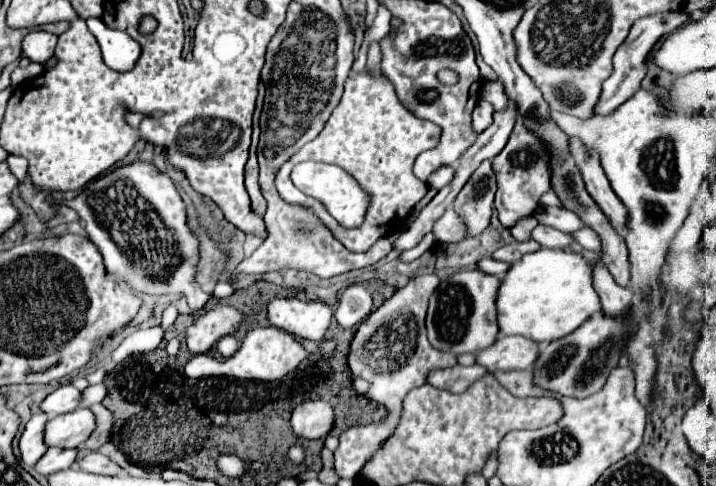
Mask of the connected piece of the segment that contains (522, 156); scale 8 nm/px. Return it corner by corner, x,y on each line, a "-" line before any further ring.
517,116
513,136
509,144
503,148
501,154
493,158
493,172
497,178
497,194
495,194
495,208
499,212
499,220
505,228
511,228
519,218
533,214
539,206
539,198
551,188
549,184
549,164
545,156
545,148
537,144
537,136
529,136
521,118

